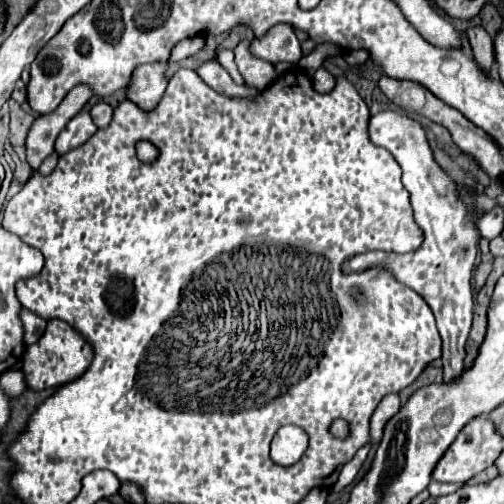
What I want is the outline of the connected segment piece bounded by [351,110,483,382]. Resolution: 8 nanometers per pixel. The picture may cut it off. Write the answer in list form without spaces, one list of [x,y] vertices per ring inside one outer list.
[[[383,110],[371,118],[369,136],[377,146],[389,150],[401,166],[403,186],[411,194],[415,220],[425,232],[425,240],[419,250],[403,256],[385,252],[365,252],[353,256],[351,268],[367,270],[373,266],[383,266],[391,270],[399,282],[425,298],[437,318],[437,328],[443,338],[443,382],[455,382],[465,372],[465,342],[473,322],[473,294],[469,280],[477,258],[477,244],[481,240],[477,220],[483,216],[483,210],[463,202],[461,196],[465,190],[435,162],[425,128],[417,120],[411,120],[393,110]]]

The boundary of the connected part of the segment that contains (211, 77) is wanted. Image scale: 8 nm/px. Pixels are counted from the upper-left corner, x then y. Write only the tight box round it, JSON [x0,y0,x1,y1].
[197,60,257,96]

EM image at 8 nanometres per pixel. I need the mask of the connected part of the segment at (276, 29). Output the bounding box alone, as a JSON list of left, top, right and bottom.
[251,24,303,64]

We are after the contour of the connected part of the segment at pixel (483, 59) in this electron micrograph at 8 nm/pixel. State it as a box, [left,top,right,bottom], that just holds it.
[467,26,495,72]

